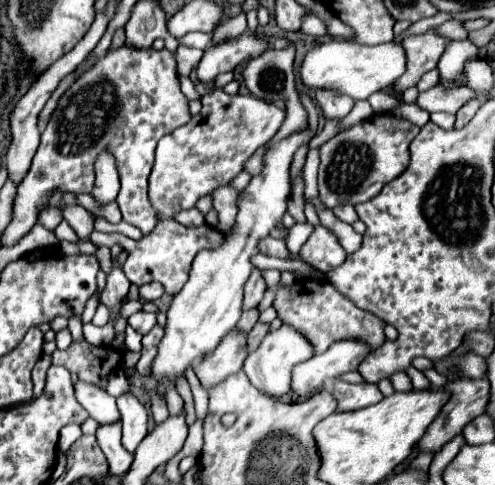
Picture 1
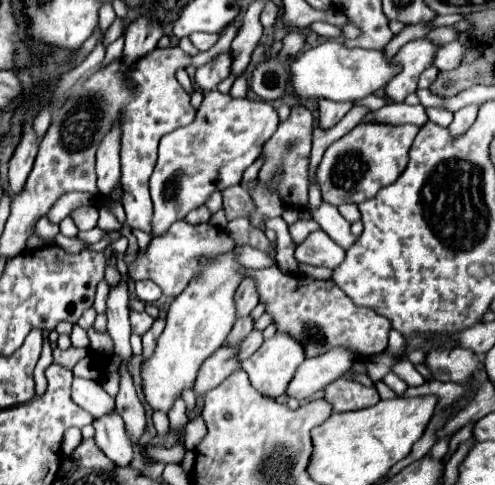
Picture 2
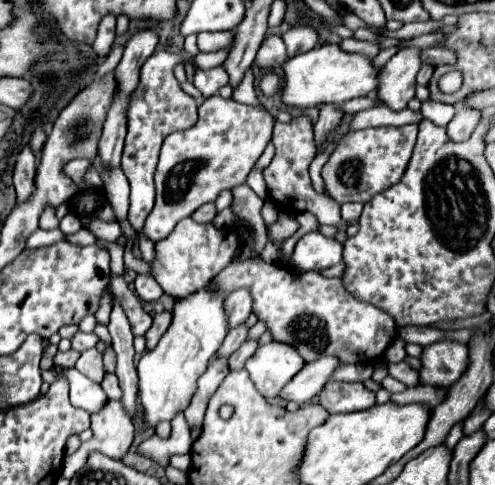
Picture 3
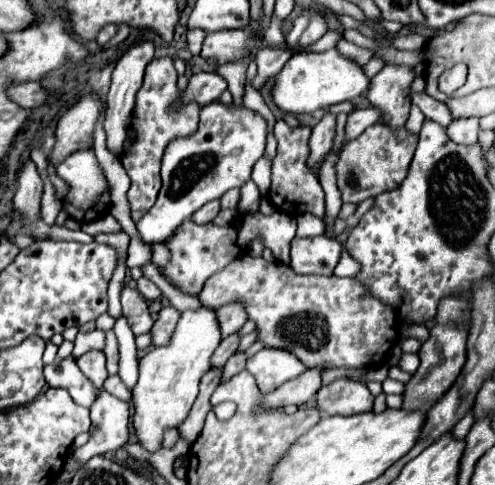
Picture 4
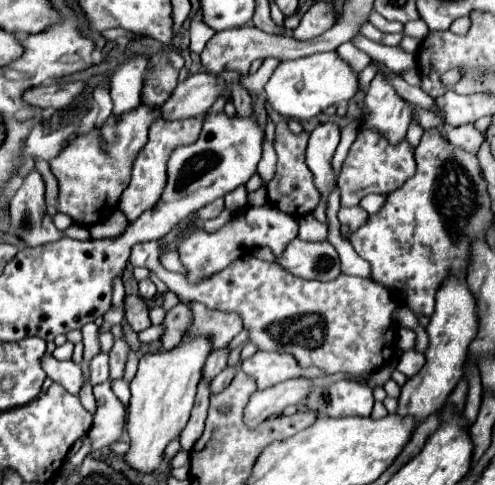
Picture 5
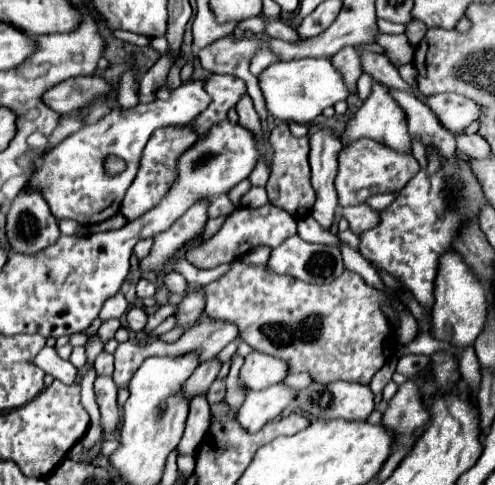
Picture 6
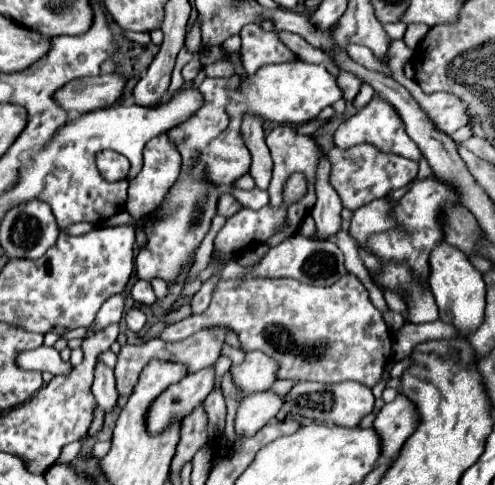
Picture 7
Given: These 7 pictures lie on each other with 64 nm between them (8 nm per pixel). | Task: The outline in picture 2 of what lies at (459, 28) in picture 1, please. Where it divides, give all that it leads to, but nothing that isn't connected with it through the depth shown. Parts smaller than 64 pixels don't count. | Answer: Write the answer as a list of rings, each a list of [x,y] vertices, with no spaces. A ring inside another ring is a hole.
[[[438,26],[438,28],[432,28],[430,30],[430,34],[428,34],[428,38],[432,40],[432,42],[436,42],[436,44],[446,44],[446,42],[452,42],[452,40],[456,40],[458,38],[458,30],[454,28],[454,26]]]

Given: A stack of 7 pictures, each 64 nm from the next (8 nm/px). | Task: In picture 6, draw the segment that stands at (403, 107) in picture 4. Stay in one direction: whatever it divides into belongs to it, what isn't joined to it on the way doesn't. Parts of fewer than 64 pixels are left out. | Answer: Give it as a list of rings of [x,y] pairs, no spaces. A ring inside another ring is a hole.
[[[380,82],[372,84],[370,96],[364,100],[364,104],[356,112],[356,116],[348,122],[346,130],[340,134],[340,140],[342,140],[342,144],[350,144],[350,142],[364,138],[364,136],[378,140],[394,150],[410,152],[410,136],[408,136],[408,122],[404,120],[404,110],[396,104],[396,100],[392,100],[390,90],[386,90],[386,86],[382,86]]]

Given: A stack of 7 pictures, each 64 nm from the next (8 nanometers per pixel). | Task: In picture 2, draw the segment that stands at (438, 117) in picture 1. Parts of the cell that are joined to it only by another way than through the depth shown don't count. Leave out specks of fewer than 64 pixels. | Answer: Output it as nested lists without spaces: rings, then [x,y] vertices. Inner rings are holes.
[[[428,108],[426,114],[432,122],[436,122],[438,126],[444,126],[444,128],[448,128],[452,122],[452,112],[448,112],[444,108]]]

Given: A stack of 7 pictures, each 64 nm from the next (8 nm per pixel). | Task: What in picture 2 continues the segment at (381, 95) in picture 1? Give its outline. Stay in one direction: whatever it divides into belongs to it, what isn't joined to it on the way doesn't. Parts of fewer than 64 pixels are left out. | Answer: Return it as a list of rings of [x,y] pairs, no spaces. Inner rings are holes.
[[[371,94],[362,100],[354,102],[354,105],[363,105],[369,108],[371,111],[376,111],[388,103],[389,100],[385,96],[380,97],[376,94]]]

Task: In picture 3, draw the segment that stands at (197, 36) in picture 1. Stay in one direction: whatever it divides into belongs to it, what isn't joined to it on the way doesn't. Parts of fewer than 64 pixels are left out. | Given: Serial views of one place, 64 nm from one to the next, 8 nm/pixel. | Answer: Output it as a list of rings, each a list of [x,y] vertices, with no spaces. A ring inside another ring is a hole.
[[[200,32],[198,48],[200,52],[214,52],[224,46],[230,46],[234,40],[234,32]]]

